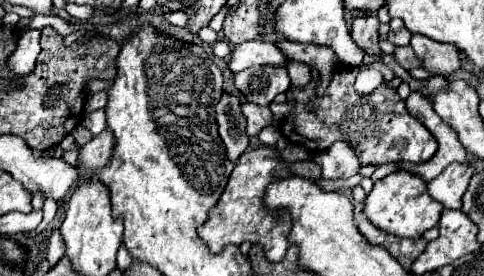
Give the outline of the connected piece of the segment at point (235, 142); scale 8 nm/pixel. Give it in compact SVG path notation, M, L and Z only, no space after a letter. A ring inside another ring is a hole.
M224 92L218 106L216 106L216 122L218 134L222 142L226 142L226 154L230 162L236 162L240 154L248 148L248 134L246 134L246 118L240 110L242 100L236 94Z

